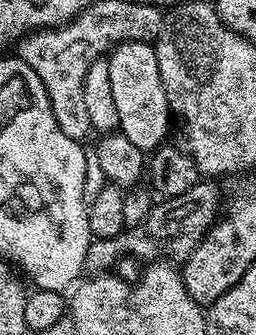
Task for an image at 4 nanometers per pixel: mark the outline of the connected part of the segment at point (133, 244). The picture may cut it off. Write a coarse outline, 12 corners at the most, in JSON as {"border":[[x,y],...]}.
{"border":[[217,182],[155,202],[140,226],[91,240],[86,269],[189,257],[216,220]]}

